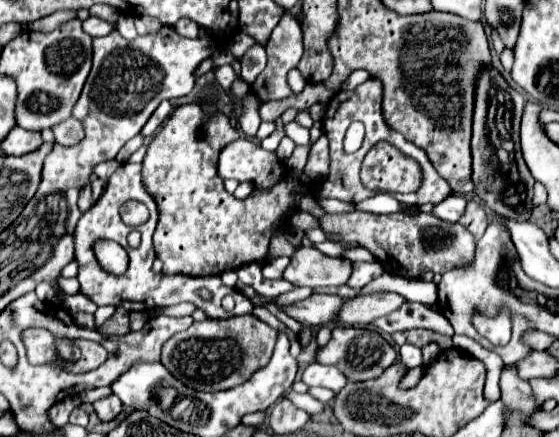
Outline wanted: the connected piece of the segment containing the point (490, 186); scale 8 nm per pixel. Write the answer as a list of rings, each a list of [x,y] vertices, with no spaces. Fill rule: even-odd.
[[[488,67],[476,83],[476,111],[472,127],[472,181],[474,193],[484,201],[488,209],[506,219],[526,221],[532,215],[532,187],[530,175],[520,149],[520,119],[526,99],[516,93],[506,79]]]

